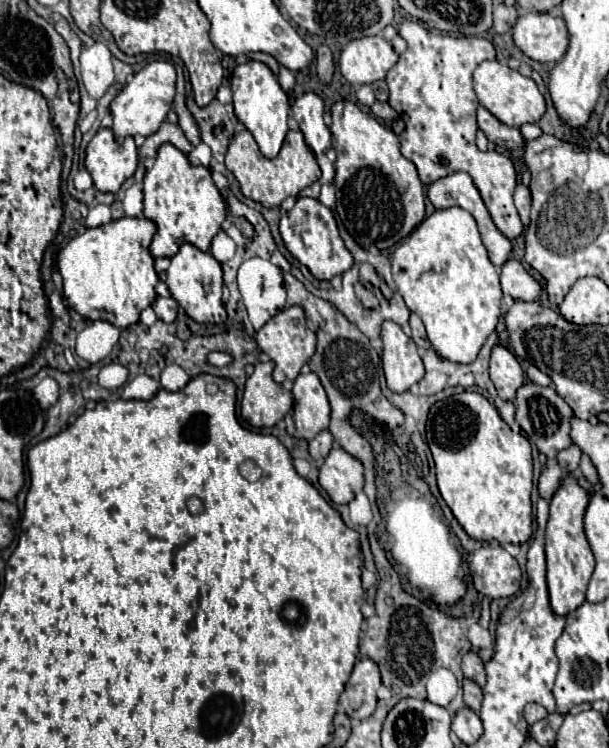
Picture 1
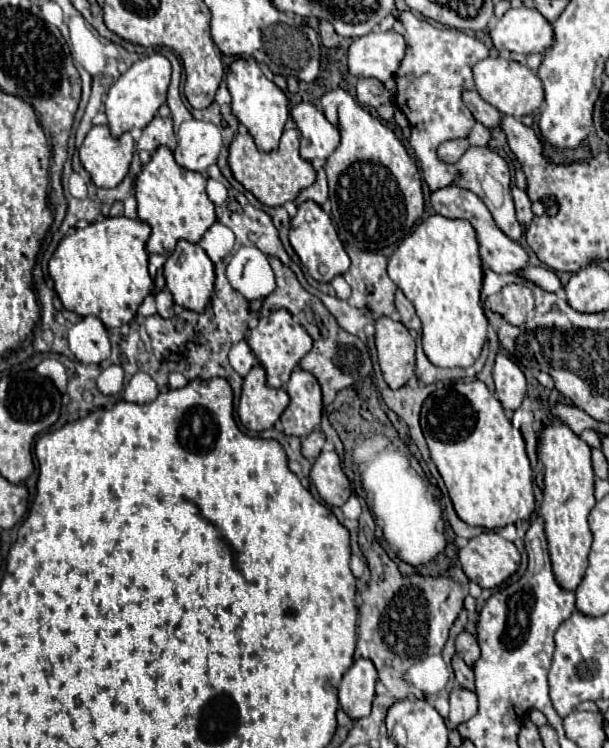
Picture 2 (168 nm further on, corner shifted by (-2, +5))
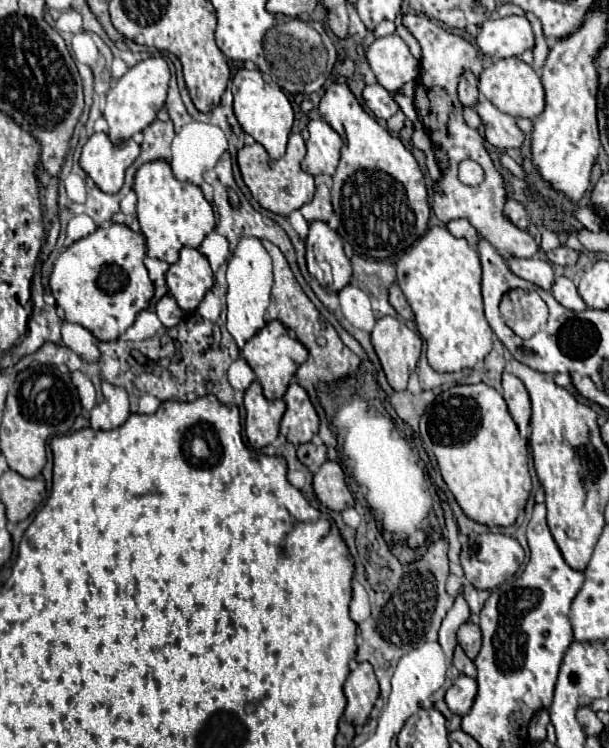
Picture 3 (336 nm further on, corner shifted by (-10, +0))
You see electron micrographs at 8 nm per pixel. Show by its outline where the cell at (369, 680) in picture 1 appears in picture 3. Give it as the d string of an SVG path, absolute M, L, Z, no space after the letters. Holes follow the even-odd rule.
M359 663L344 684L347 699L343 717L353 725L365 725L379 697L379 683L369 663Z

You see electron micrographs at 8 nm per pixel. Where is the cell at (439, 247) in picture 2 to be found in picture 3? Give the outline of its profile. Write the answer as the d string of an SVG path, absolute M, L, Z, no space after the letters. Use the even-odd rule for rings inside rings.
M431 227L427 233L402 254L397 263L397 283L403 289L413 313L419 335L427 343L427 361L437 373L471 369L485 359L493 347L493 331L483 313L481 299L481 263L475 249L465 239L455 239L447 227Z

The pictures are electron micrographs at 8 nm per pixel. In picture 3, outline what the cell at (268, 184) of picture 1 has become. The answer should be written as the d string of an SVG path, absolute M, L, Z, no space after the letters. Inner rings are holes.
M291 133L289 143L287 143L287 153L281 159L271 159L267 155L267 151L259 143L255 143L251 147L243 147L239 151L237 163L239 163L239 169L241 169L243 181L249 187L253 199L263 209L267 209L275 215L285 215L287 217L291 211L309 203L313 199L313 193L315 193L313 175L309 175L307 171L301 169L303 157L305 157L305 141L299 133Z

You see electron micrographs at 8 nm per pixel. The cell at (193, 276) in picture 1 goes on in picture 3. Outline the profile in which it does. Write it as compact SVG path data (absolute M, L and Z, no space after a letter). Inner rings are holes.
M183 247L179 261L167 271L169 293L177 299L183 311L195 311L213 283L215 279L207 257L193 247Z

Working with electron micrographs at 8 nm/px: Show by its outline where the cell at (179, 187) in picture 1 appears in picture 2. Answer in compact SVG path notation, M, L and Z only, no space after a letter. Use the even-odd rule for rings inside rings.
M159 146L159 150L155 150L135 182L139 218L151 226L151 236L147 240L147 250L151 254L171 256L175 252L177 240L183 238L189 242L199 242L203 234L217 222L215 204L209 200L205 186L207 178L199 172L179 166L173 158L173 150L167 146Z

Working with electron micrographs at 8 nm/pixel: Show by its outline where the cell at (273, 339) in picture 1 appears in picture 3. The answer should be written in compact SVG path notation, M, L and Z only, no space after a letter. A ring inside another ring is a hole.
M267 323L263 327L263 331L255 333L247 343L245 347L241 349L241 357L249 363L249 367L253 369L255 377L257 377L257 383L263 387L263 395L265 399L269 401L275 401L275 399L281 399L287 391L287 385L291 381L291 377L295 375L297 367L307 359L307 349L289 335L289 331L281 325L281 323Z

